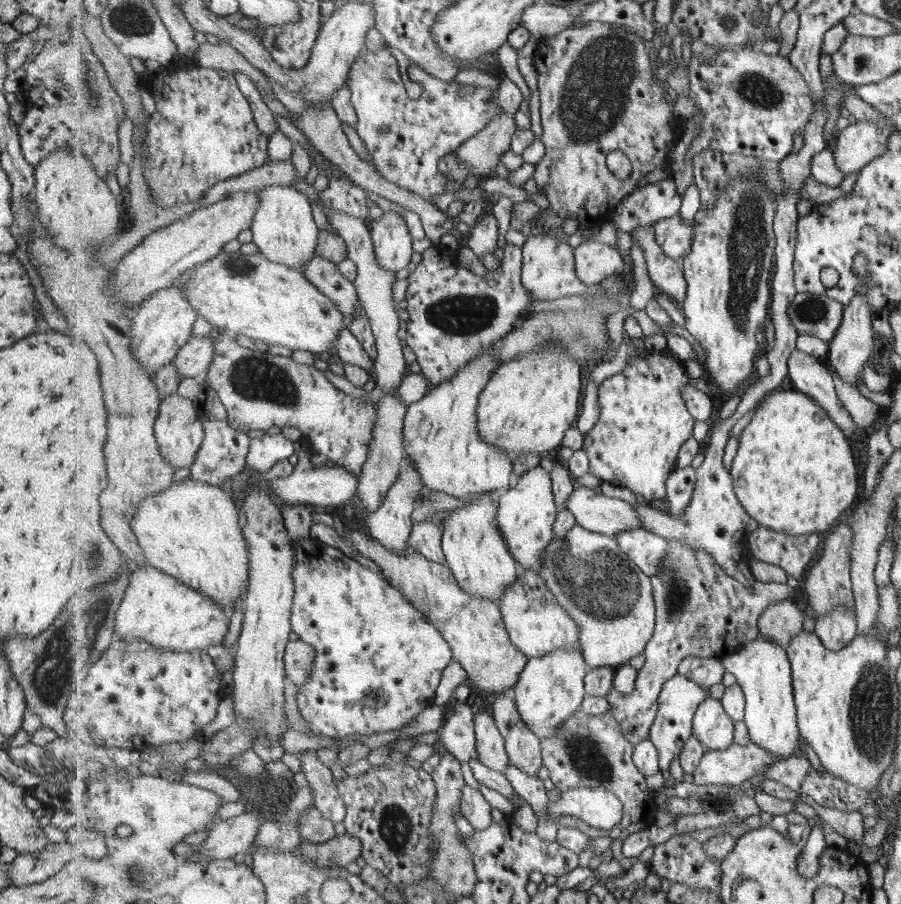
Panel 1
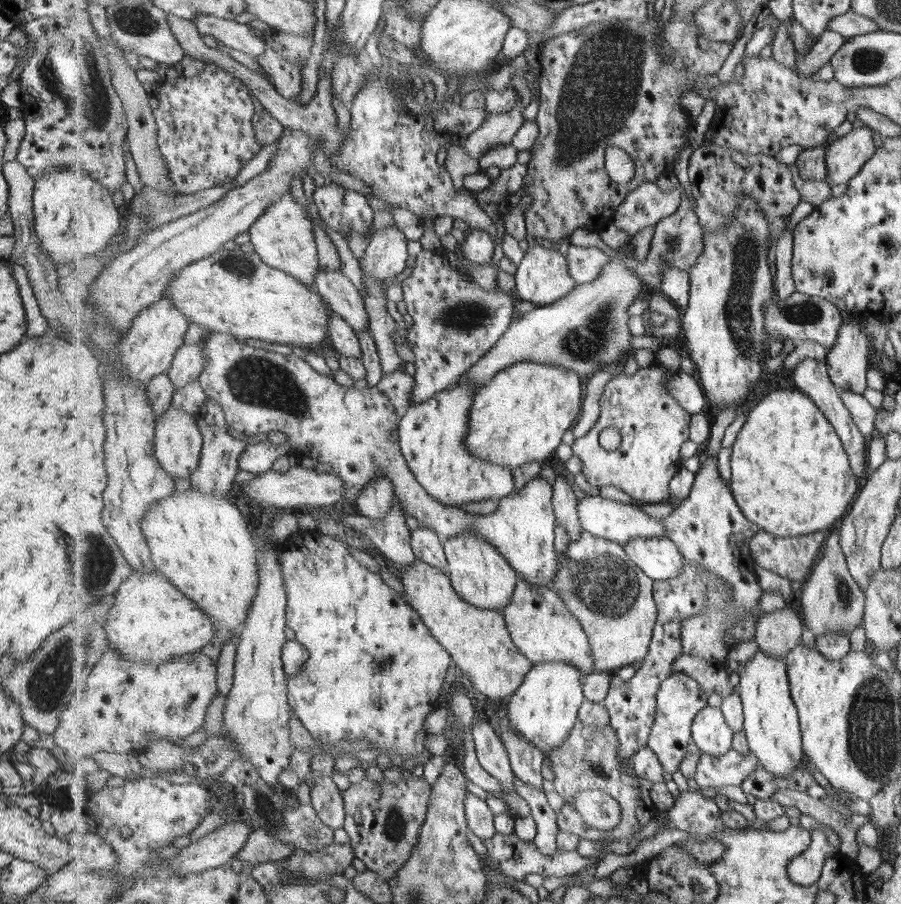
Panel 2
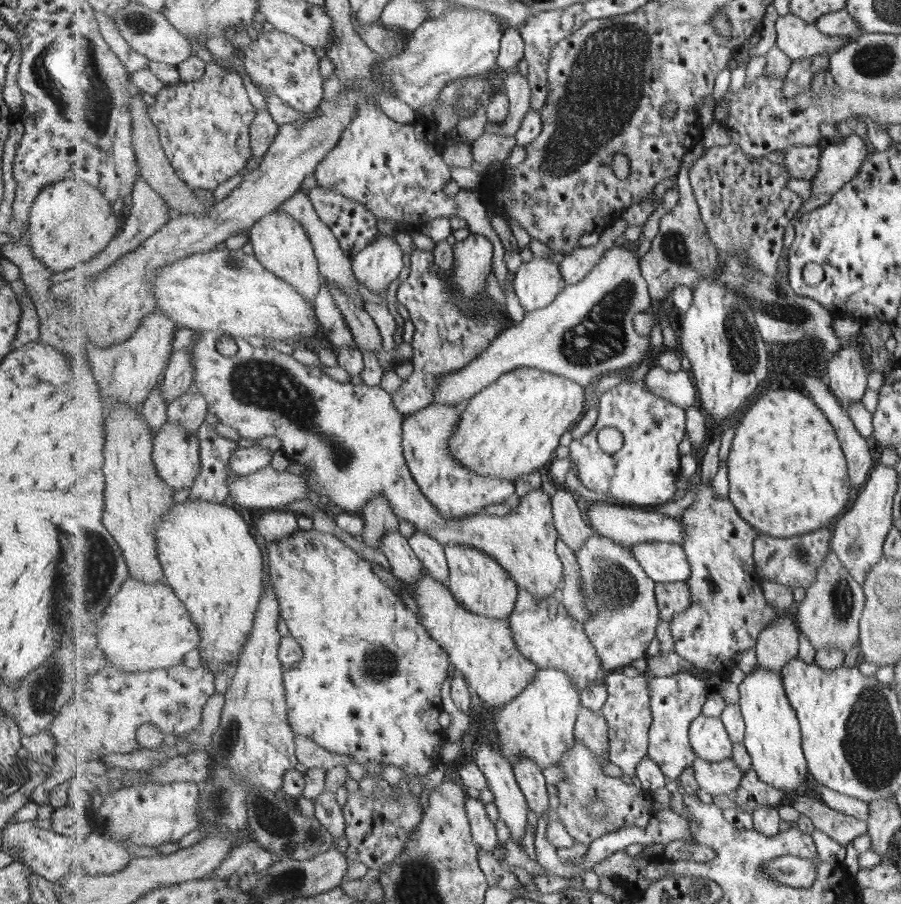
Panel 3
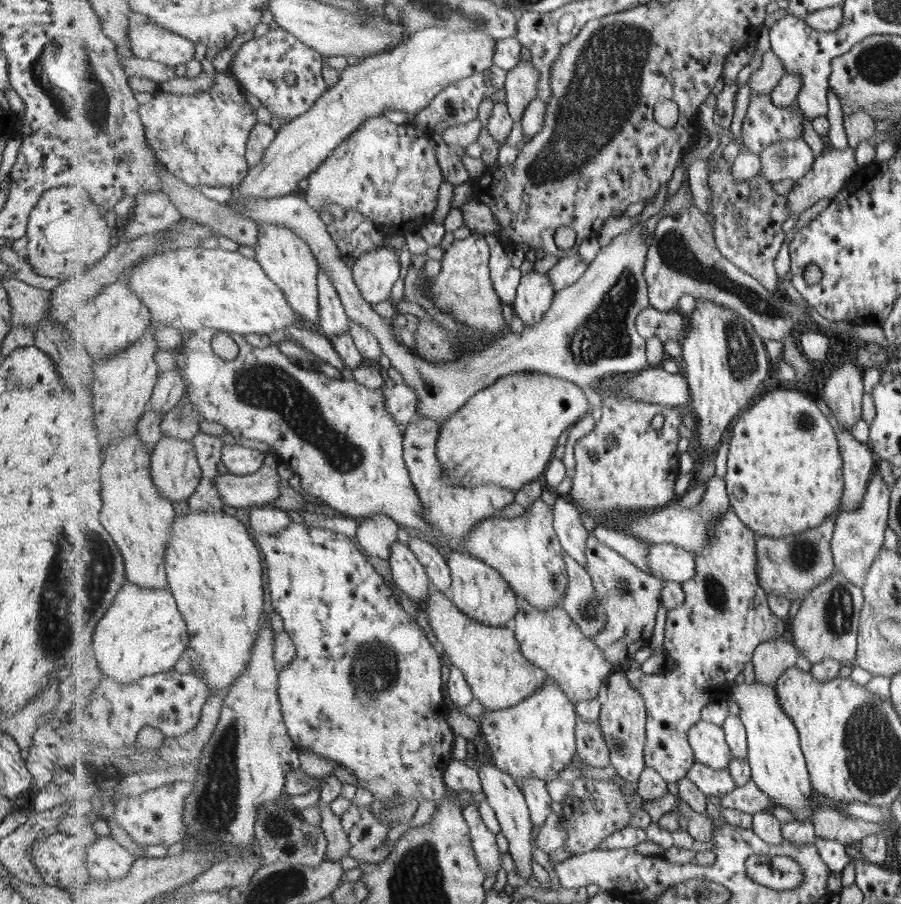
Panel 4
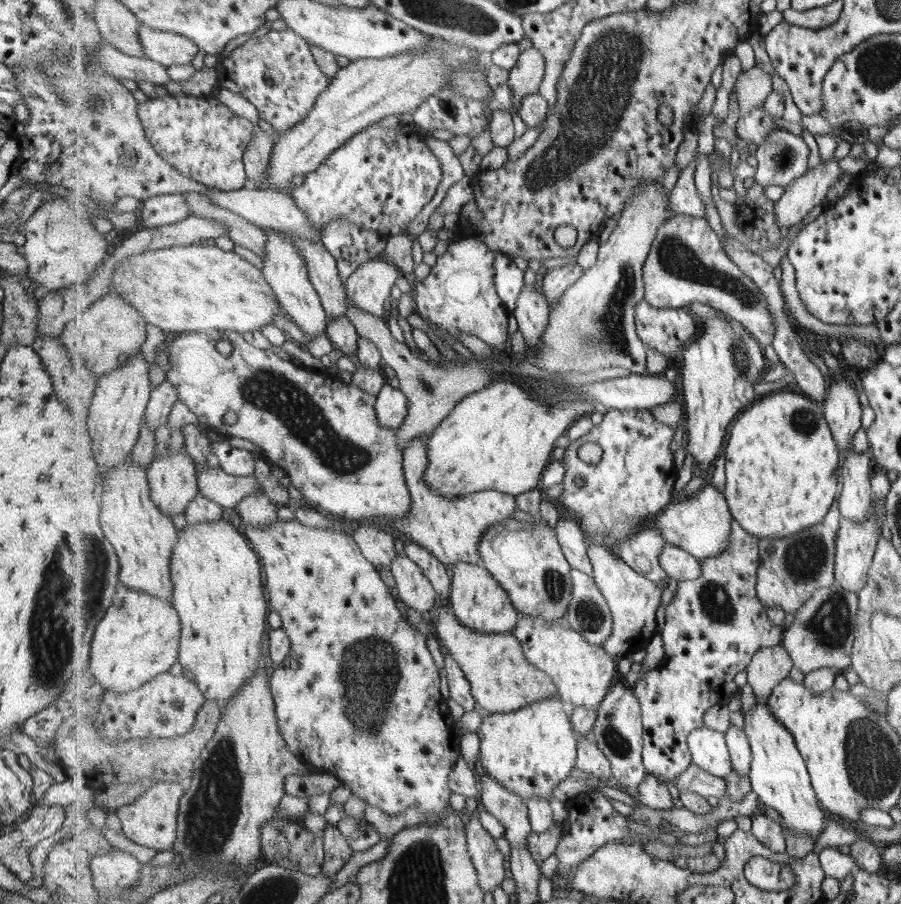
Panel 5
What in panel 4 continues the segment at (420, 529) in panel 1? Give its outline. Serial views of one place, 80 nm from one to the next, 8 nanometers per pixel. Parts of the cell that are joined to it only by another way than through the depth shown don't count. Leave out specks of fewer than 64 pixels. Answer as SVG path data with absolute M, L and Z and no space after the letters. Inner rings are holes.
M413 537L407 543L426 568L433 587L447 594L452 588L452 571L443 551L436 544L423 538Z

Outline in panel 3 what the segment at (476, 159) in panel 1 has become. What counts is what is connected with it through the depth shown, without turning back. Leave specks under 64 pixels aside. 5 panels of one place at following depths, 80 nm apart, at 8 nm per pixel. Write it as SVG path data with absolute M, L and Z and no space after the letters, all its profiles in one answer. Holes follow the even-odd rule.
M513 71L505 77L503 92L509 97L510 111L508 117L502 122L491 126L488 120L484 134L497 134L499 136L516 136L523 124L527 113L531 111L532 87L527 77L519 71Z

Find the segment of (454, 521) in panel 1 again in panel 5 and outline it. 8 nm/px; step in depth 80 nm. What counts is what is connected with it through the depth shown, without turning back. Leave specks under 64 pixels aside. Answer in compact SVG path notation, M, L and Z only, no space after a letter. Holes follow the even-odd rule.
M457 563L452 570L452 593L448 602L459 622L487 634L511 633L520 615L504 586L482 564Z

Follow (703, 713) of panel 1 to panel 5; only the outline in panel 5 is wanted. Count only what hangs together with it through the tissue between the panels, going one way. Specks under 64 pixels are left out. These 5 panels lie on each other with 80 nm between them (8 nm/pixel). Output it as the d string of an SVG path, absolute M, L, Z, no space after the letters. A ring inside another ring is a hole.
M703 725L688 737L692 762L708 773L727 778L732 772L732 755L726 734Z

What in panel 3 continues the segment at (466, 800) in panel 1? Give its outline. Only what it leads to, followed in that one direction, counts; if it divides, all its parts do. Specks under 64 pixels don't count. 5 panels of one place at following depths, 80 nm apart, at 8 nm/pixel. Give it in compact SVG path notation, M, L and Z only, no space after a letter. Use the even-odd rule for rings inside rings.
M468 797L466 801L468 819L472 825L472 836L478 848L496 856L499 848L495 825L491 822L485 804L479 799Z

